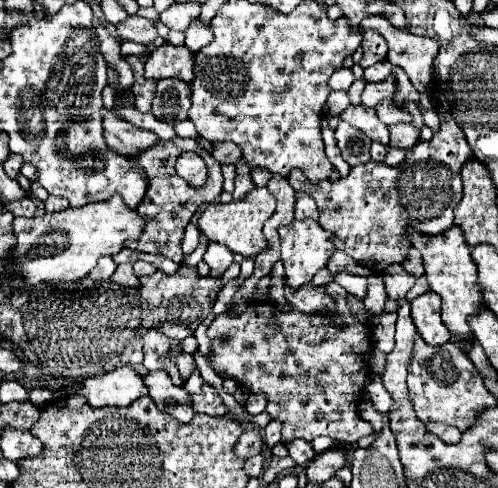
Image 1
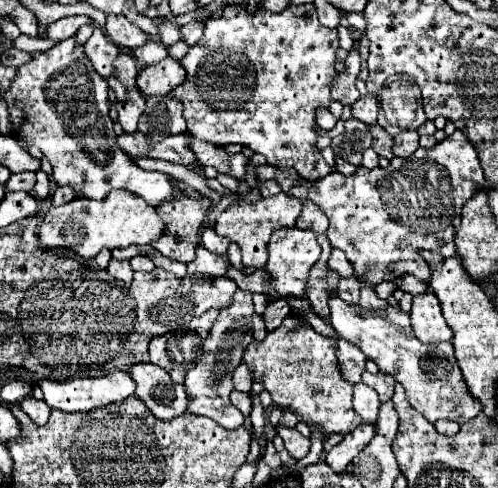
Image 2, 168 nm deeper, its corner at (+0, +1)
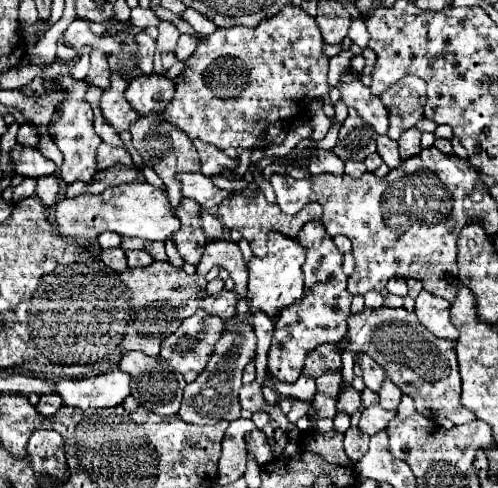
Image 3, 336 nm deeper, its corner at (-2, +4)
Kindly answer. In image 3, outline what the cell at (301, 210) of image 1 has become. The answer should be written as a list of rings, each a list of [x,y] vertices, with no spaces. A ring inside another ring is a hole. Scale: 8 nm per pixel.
[[[318,220],[308,222],[302,228],[298,240],[306,248],[306,262],[304,262],[304,290],[306,292],[304,292],[302,302],[298,302],[294,308],[284,308],[280,312],[280,318],[274,324],[272,346],[268,350],[268,372],[286,384],[294,384],[298,380],[308,352],[312,352],[320,344],[338,344],[346,336],[346,330],[348,330],[346,320],[348,320],[348,312],[352,304],[352,294],[346,290],[346,274],[342,272],[342,254],[338,252],[332,237],[328,236],[328,232],[324,230],[324,224]]]

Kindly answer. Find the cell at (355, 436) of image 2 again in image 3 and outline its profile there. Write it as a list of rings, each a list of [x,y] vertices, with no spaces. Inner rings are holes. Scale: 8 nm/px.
[[[378,404],[364,408],[362,410],[362,418],[360,418],[360,430],[374,436],[376,432],[384,430],[386,424],[396,416],[396,410],[384,410]]]

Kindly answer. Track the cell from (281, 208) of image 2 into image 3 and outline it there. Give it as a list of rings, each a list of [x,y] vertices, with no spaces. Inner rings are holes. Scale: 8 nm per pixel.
[[[260,190],[252,192],[250,196],[244,196],[244,194],[240,194],[240,192],[234,192],[234,194],[230,194],[230,196],[218,206],[218,218],[220,218],[220,222],[222,222],[226,228],[230,228],[230,230],[238,230],[238,232],[250,242],[254,256],[264,256],[268,232],[276,230],[276,232],[282,232],[284,236],[294,236],[294,238],[298,238],[300,228],[304,228],[304,224],[308,224],[308,222],[312,222],[312,220],[320,220],[320,218],[322,218],[322,212],[324,212],[324,210],[320,208],[320,204],[308,202],[296,216],[288,216],[288,214],[284,214],[284,212],[280,210],[278,204],[268,204],[266,198],[264,198],[264,194],[262,194]]]

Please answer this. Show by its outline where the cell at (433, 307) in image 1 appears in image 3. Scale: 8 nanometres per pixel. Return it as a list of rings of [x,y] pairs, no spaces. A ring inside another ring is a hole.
[[[422,290],[416,298],[416,316],[420,324],[430,330],[436,338],[458,340],[460,332],[450,320],[450,302]]]

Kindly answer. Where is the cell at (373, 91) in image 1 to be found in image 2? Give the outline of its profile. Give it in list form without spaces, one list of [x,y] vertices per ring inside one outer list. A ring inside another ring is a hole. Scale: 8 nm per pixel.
[[[366,95],[366,97],[360,97],[356,103],[354,103],[354,119],[370,125],[370,123],[376,123],[376,115],[378,115],[378,99],[374,95]]]

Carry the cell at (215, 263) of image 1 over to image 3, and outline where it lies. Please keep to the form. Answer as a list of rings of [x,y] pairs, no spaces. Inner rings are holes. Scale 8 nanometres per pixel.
[[[200,210],[200,218],[202,218],[202,228],[204,228],[204,232],[206,232],[210,238],[218,238],[218,236],[224,234],[222,222],[220,222],[214,214],[210,214],[210,212],[206,212],[206,210]]]

